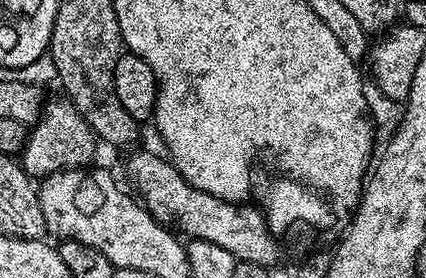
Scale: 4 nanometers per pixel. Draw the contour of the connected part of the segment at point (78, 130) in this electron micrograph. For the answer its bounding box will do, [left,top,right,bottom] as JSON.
[18,96,98,180]

